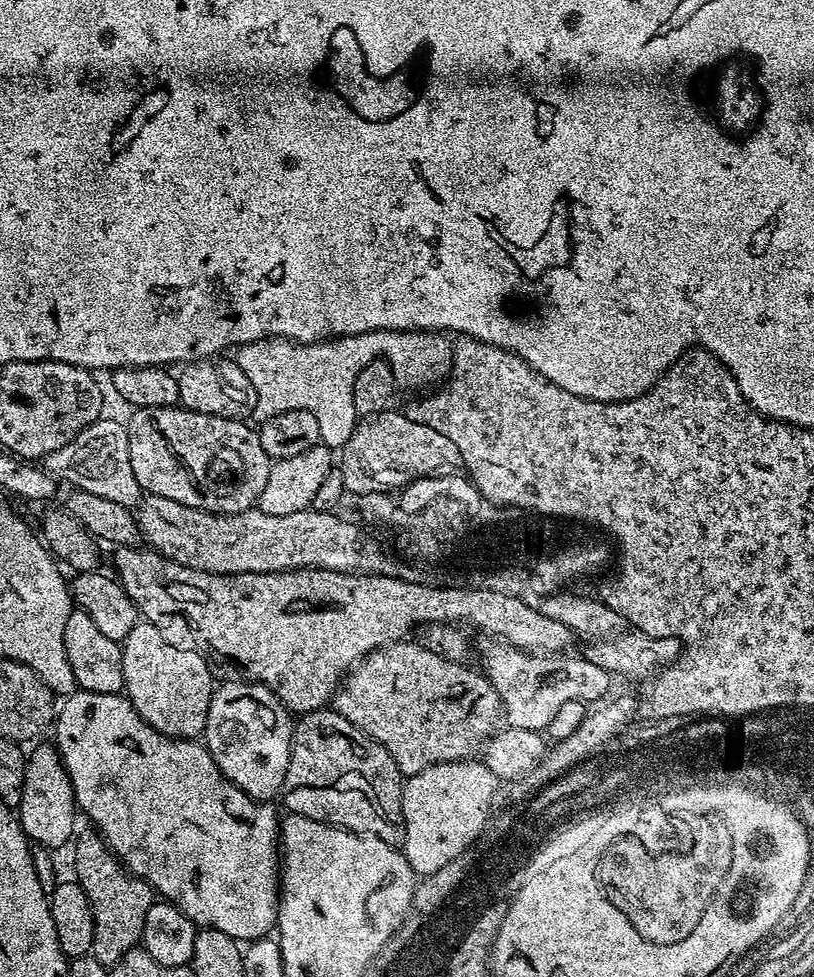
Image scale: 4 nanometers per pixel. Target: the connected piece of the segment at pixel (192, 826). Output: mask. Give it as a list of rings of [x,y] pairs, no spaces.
[[[78,690],[67,697],[59,705],[58,715],[54,720],[54,743],[62,762],[68,771],[70,782],[74,786],[77,809],[82,810],[92,819],[91,827],[100,833],[108,846],[109,852],[134,875],[142,877],[152,887],[157,897],[163,898],[167,903],[182,910],[186,918],[190,918],[197,929],[213,928],[222,930],[222,934],[230,934],[238,942],[251,942],[263,940],[269,935],[268,931],[276,928],[276,914],[278,911],[278,889],[282,875],[281,865],[278,863],[278,816],[276,820],[276,804],[252,800],[238,787],[230,783],[218,770],[214,758],[204,747],[203,743],[196,740],[175,740],[173,736],[162,734],[151,728],[134,710],[127,695],[115,692],[114,694],[94,694]]]

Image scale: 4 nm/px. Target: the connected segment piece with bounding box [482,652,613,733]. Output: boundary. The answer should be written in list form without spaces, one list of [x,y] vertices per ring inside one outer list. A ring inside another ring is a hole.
[[[488,652],[483,655],[482,671],[494,690],[498,690],[503,715],[511,727],[543,733],[550,726],[554,714],[558,714],[559,708],[566,702],[600,702],[605,699],[603,696],[607,694],[613,680],[610,673],[602,670],[602,666],[594,666],[594,662],[585,660],[583,655],[568,655],[572,654],[537,654],[530,662],[524,660],[520,666],[524,668],[524,680],[510,678],[510,664],[492,664],[494,658]],[[524,692],[526,696],[520,696]],[[528,692],[534,692],[534,696],[528,696]]]

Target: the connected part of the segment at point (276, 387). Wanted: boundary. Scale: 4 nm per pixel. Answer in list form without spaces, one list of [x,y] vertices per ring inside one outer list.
[[[374,330],[360,332],[357,336],[337,336],[319,344],[298,344],[282,336],[269,336],[239,345],[234,359],[242,374],[250,378],[250,386],[256,395],[256,409],[251,415],[253,421],[263,422],[290,410],[310,410],[310,414],[318,418],[322,443],[339,450],[358,423],[354,384],[364,367],[377,358],[382,359],[391,365],[401,389],[428,390],[448,379],[452,371],[453,347],[453,341],[438,332]]]

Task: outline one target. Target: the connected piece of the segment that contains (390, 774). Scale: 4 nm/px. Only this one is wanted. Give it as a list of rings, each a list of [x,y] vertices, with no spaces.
[[[331,707],[305,712],[292,733],[290,766],[286,770],[282,801],[294,816],[305,816],[362,836],[377,836],[393,846],[403,845],[404,786],[394,758],[358,726],[346,722]]]

